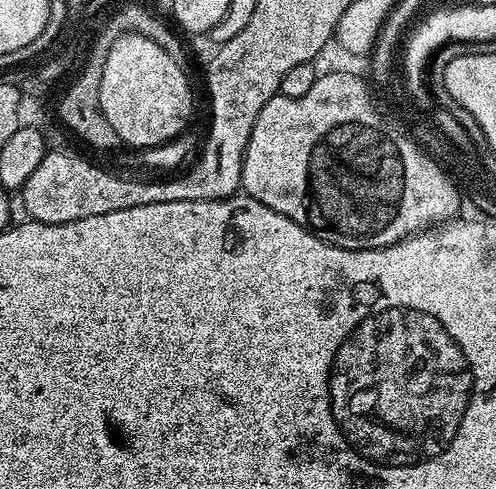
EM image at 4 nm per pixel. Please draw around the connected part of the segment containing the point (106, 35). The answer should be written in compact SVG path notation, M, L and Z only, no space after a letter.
M143 3L134 8L126 8L124 12L120 12L116 16L116 20L110 20L110 24L106 25L104 32L100 32L96 52L85 57L83 66L76 76L79 77L67 90L58 106L61 120L80 139L96 150L110 150L114 146L117 147L118 144L116 137L110 134L106 116L101 112L101 80L110 46L120 35L130 31L136 31L140 36L150 38L152 42L158 43L158 46L161 46L162 50L165 50L166 54L169 54L170 58L174 59L174 62L178 62L180 65L187 63L186 52L182 48L179 38L156 15L152 14Z

